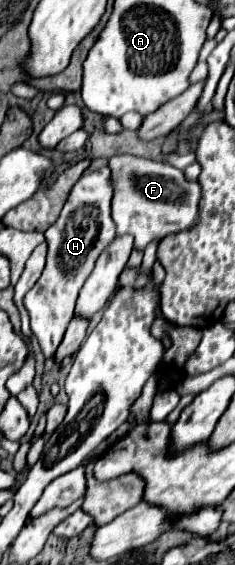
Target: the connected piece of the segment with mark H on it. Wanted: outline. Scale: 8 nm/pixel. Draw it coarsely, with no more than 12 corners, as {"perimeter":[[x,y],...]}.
{"perimeter":[[110,169],[80,177],[24,297],[44,357],[116,237]]}

